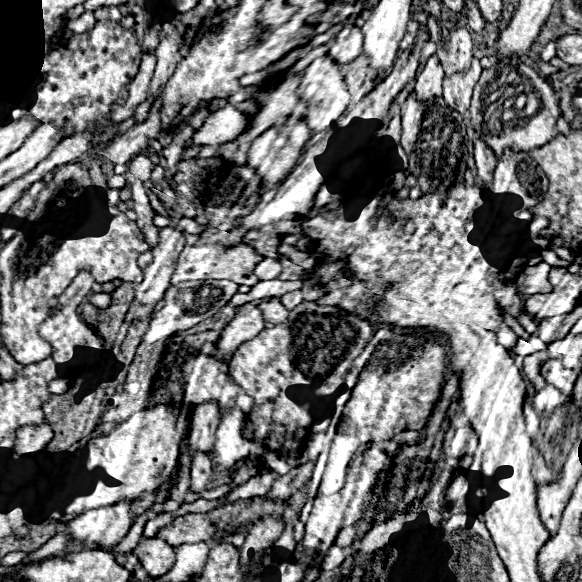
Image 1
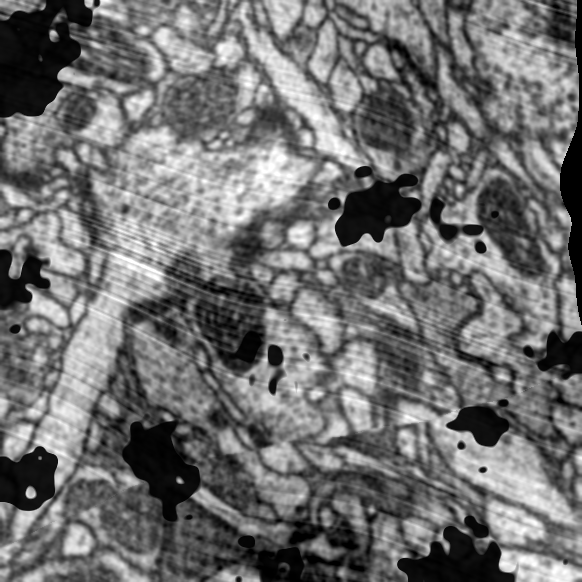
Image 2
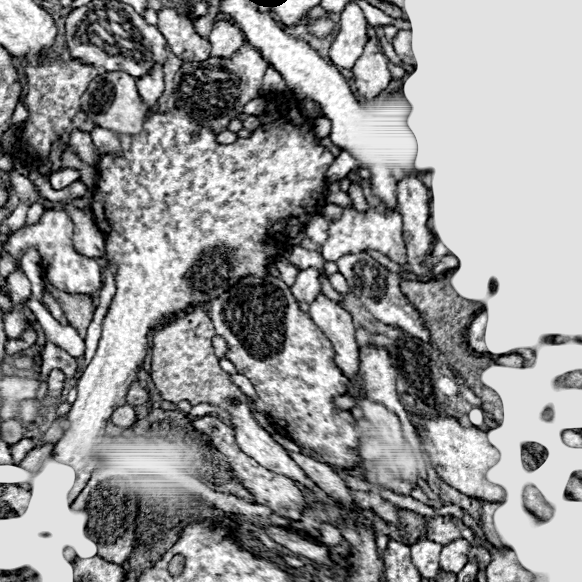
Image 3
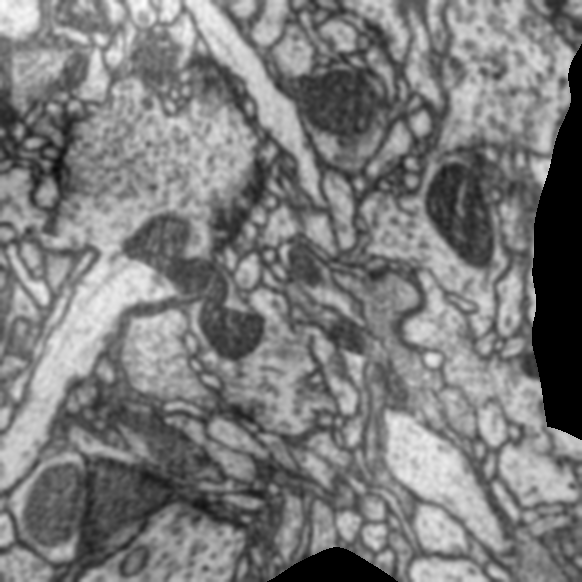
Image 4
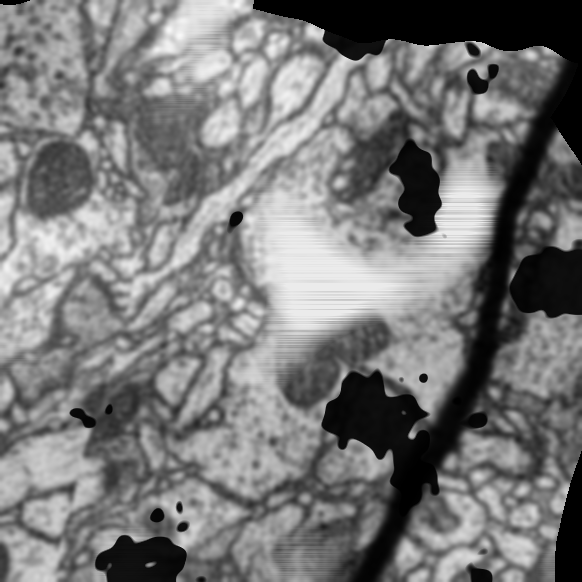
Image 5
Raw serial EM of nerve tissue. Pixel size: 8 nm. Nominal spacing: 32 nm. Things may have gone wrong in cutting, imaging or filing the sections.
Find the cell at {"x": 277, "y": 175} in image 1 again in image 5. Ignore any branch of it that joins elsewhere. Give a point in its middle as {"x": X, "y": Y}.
{"x": 223, "y": 127}

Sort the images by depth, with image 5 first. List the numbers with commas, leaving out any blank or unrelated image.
5, 4, 3, 2, 1

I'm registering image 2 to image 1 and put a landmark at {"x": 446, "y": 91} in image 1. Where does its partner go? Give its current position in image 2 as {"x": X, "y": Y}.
{"x": 208, "y": 62}

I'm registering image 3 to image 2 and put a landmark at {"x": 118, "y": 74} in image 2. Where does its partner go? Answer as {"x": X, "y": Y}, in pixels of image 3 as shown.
{"x": 135, "y": 59}

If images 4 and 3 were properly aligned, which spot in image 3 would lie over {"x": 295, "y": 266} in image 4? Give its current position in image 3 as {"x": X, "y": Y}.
{"x": 358, "y": 280}

